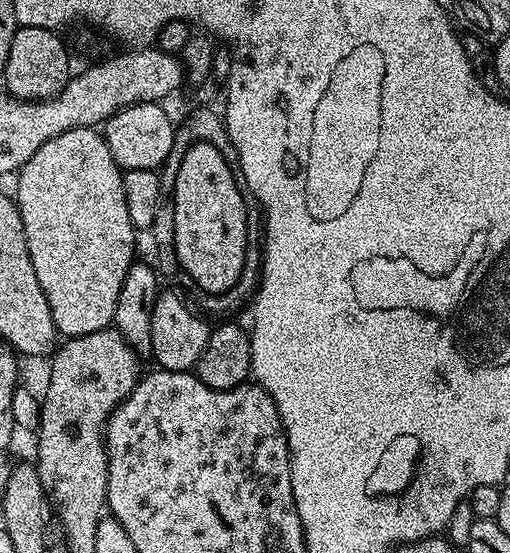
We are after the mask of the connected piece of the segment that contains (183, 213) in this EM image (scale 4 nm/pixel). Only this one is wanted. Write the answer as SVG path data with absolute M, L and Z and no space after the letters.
M214 142L191 144L185 157L181 157L181 169L177 169L173 193L173 233L179 266L192 279L194 286L213 295L229 291L242 275L246 253L246 221L249 218L247 203L243 200L244 188L232 164L231 167L227 164L226 157L215 146Z

